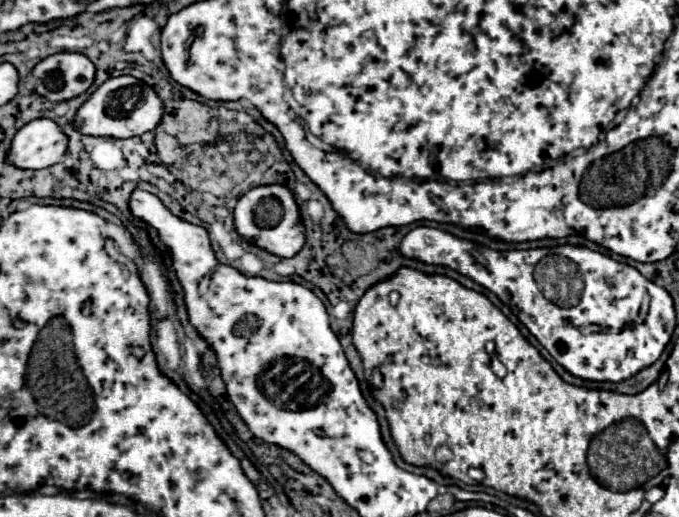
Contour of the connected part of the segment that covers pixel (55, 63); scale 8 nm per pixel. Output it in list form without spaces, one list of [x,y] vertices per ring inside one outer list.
[[[57,52],[41,60],[33,68],[33,76],[37,78],[35,92],[41,94],[43,98],[51,102],[63,102],[75,96],[81,96],[83,92],[89,90],[89,86],[95,80],[95,64],[85,56],[85,54],[75,54],[75,52]]]

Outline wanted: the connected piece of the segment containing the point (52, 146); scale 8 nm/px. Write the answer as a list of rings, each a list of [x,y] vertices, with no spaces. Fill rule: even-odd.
[[[39,118],[25,128],[21,128],[13,142],[11,150],[15,152],[13,164],[17,168],[49,168],[57,162],[61,162],[65,150],[67,150],[69,138],[65,132],[61,132],[59,124],[49,118]]]

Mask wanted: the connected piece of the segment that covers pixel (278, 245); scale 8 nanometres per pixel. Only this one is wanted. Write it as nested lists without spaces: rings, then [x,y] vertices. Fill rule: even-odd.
[[[283,184],[257,186],[245,192],[235,206],[235,228],[247,242],[281,258],[295,256],[305,244],[305,224],[301,220],[299,206],[291,190]]]

